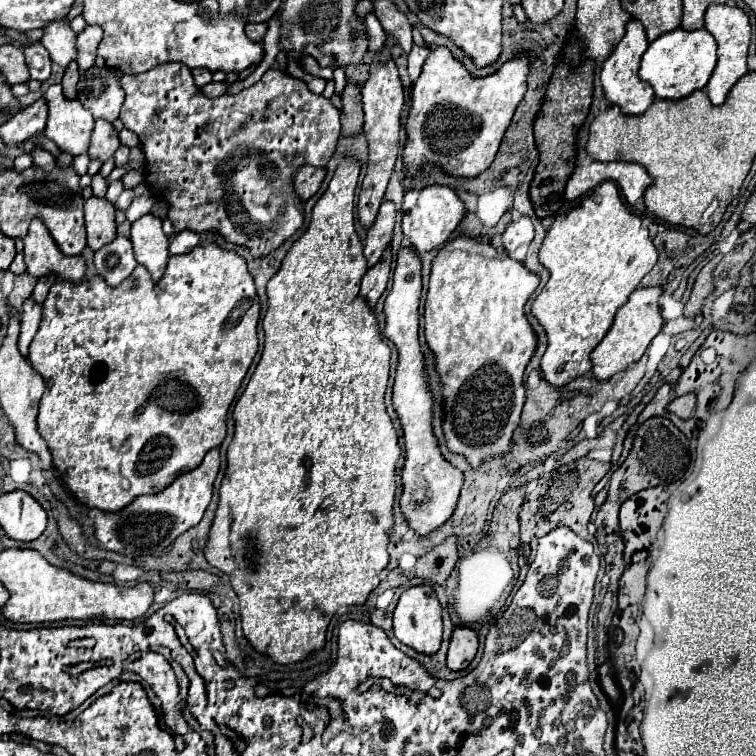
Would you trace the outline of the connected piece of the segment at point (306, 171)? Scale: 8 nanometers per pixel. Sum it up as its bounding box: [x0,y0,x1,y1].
[292,166,326,200]

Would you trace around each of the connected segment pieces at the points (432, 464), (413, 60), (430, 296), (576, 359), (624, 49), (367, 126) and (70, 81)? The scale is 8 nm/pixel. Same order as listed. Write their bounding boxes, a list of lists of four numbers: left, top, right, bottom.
[[384,246,462,534],[408,44,428,82],[424,234,540,468],[532,182,658,388],[600,20,654,116],[358,58,404,228],[62,60,78,100]]

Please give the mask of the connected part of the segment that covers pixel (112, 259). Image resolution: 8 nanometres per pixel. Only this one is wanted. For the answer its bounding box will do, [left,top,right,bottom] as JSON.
[94,234,136,286]

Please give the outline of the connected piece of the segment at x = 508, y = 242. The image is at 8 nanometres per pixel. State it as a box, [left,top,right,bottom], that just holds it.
[502,216,534,252]

